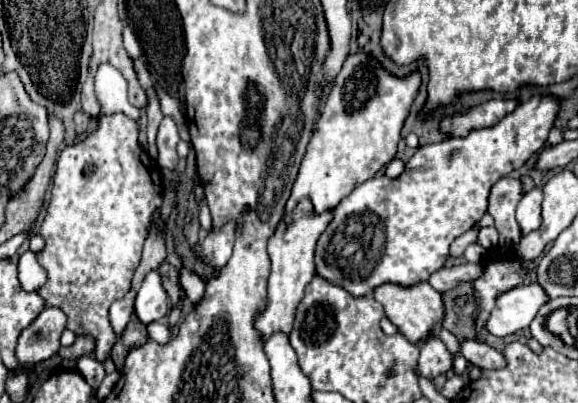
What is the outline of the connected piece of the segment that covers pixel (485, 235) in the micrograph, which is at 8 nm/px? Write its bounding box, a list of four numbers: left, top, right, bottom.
[477,228,497,248]

